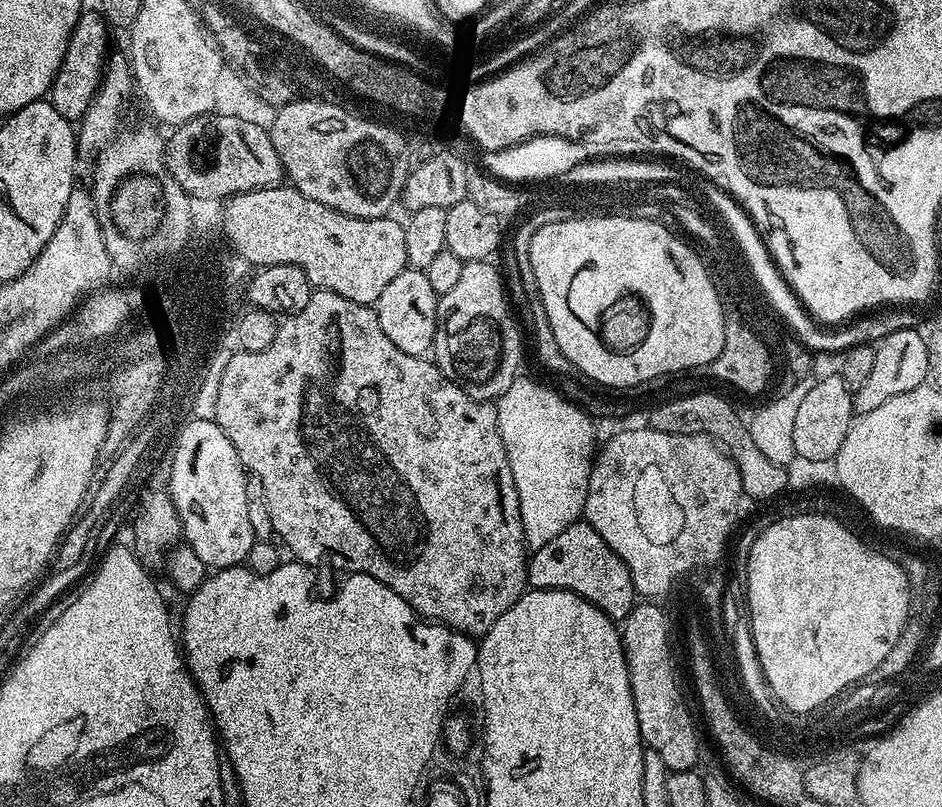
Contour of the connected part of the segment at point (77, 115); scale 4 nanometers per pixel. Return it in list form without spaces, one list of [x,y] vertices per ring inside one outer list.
[[[81,11],[70,42],[66,46],[62,66],[50,89],[50,103],[54,110],[58,110],[58,114],[62,114],[62,118],[79,122],[83,120],[86,110],[90,110],[90,102],[100,89],[100,79],[104,77],[106,61],[110,55],[108,32],[110,33],[109,25],[99,11]]]

